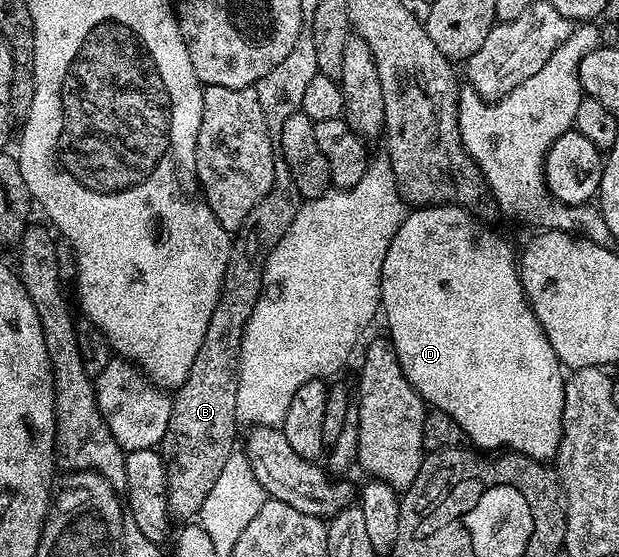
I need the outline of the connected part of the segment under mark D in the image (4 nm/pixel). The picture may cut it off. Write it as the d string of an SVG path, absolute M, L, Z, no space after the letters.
M427 205L411 208L406 214L404 223L400 223L400 231L392 235L388 255L384 255L380 282L380 309L384 317L386 313L386 325L390 328L388 336L400 359L400 367L408 383L429 408L439 409L452 415L452 419L456 419L456 423L464 427L467 442L473 443L479 450L513 451L546 463L557 458L558 444L562 438L562 412L564 411L564 387L566 386L564 366L558 360L556 353L552 351L552 345L548 343L536 315L530 309L526 292L522 290L522 280L518 277L516 249L514 253L513 247L500 234L493 233L488 226L478 225L474 216L471 210L463 209L460 205Z

